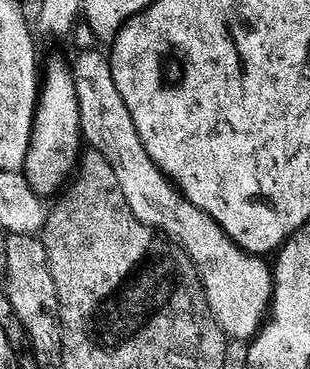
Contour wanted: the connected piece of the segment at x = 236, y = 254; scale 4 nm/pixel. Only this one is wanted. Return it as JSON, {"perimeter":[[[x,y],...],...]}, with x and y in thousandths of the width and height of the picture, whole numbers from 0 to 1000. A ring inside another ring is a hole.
{"perimeter":[[[516,463],[516,488],[503,477],[397,477],[387,480],[387,504],[406,526],[410,556],[448,599],[487,618],[500,618],[535,637],[558,659],[594,672],[632,715],[632,734],[648,748],[648,770],[658,778],[661,802],[671,813],[671,837],[726,908],[752,924],[810,924],[848,886],[855,862],[874,837],[887,751],[871,715],[858,715],[848,696],[813,694],[777,675],[735,637],[684,585],[665,583],[655,564],[632,561],[590,523],[542,485],[532,469]]]}

